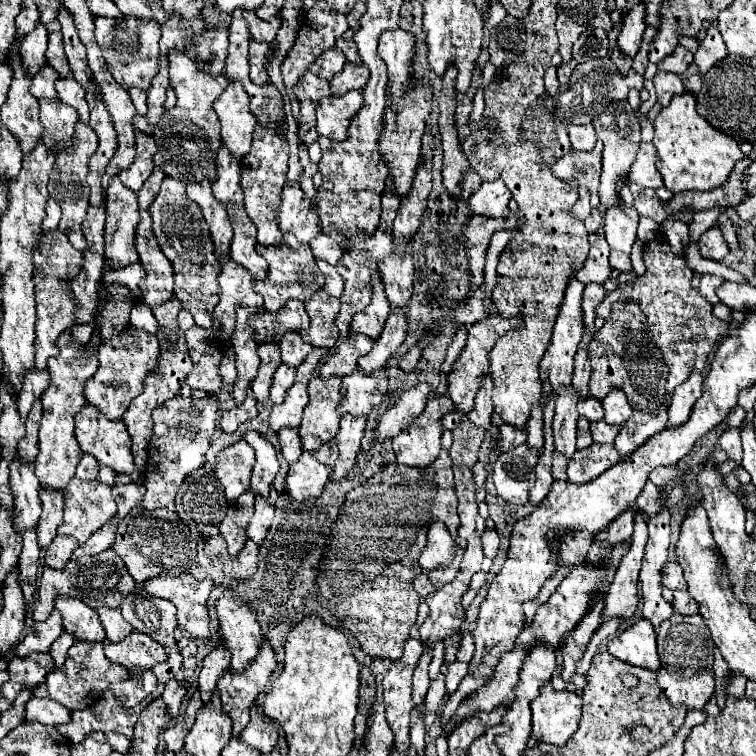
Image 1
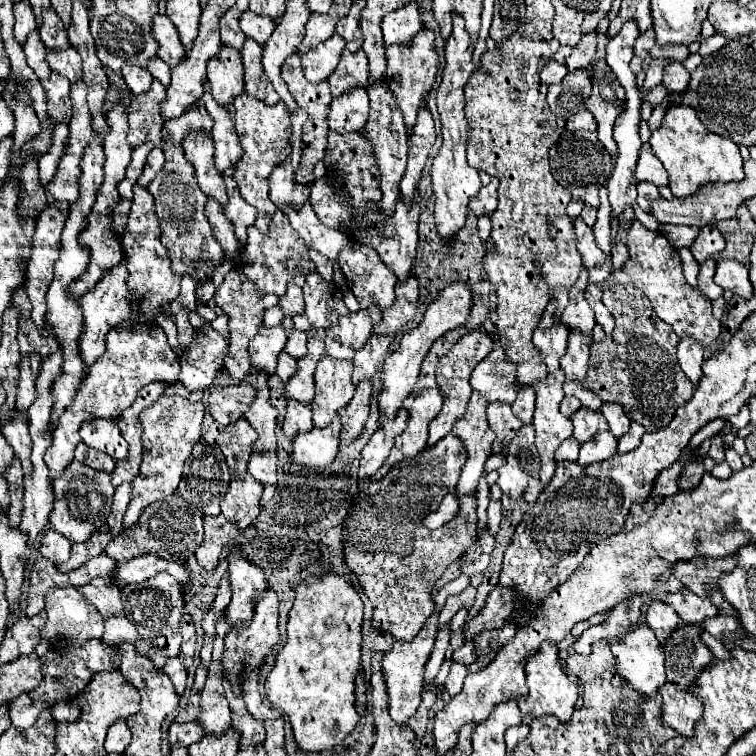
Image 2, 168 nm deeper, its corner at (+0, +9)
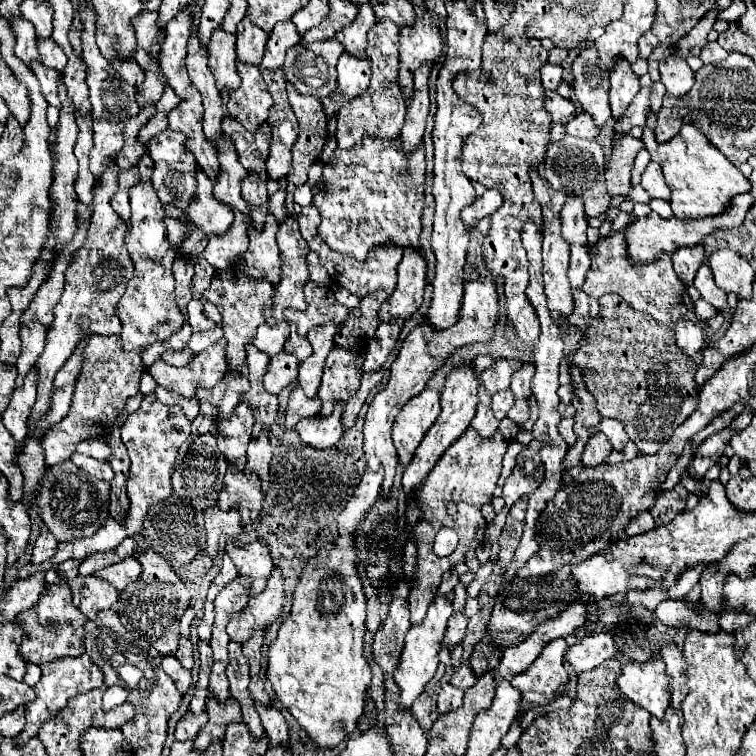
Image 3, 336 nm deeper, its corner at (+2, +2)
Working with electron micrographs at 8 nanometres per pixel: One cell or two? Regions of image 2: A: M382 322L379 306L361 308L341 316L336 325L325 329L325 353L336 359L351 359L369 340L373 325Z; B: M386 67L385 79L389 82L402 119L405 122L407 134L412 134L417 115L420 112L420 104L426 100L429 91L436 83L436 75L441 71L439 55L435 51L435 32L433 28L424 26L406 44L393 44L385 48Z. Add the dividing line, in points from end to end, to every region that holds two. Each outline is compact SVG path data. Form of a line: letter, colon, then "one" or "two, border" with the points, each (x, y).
A: one
B: one

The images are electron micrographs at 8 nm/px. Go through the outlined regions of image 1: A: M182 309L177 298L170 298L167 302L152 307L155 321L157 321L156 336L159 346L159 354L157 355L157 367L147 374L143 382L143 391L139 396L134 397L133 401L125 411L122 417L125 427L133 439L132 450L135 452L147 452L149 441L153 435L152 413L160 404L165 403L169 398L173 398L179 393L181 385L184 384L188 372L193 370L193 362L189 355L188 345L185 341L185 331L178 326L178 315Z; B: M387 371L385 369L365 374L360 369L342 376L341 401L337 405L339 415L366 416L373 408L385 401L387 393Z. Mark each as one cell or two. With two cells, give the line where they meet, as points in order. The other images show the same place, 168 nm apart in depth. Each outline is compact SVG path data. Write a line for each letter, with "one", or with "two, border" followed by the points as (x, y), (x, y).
A: one
B: one

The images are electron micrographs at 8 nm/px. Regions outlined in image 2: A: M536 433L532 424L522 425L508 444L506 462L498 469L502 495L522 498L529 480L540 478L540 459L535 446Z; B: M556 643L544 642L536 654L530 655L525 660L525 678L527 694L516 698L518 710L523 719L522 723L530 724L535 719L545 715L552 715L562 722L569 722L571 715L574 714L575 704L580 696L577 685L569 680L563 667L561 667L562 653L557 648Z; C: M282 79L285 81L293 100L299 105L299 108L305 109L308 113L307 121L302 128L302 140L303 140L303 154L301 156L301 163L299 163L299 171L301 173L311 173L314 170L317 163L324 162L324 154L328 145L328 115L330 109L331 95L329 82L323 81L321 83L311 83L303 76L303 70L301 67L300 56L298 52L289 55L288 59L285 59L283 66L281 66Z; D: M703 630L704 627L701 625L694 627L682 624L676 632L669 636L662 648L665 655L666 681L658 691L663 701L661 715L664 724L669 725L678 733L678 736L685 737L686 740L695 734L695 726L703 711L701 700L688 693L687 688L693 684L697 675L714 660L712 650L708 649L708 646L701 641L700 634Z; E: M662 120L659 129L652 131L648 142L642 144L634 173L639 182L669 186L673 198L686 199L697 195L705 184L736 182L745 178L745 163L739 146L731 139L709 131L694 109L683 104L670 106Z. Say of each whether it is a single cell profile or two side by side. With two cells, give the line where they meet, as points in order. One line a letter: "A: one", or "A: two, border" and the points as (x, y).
A: one
B: one
C: one
D: one
E: two, border (648, 141), (653, 153), (667, 173), (668, 185)

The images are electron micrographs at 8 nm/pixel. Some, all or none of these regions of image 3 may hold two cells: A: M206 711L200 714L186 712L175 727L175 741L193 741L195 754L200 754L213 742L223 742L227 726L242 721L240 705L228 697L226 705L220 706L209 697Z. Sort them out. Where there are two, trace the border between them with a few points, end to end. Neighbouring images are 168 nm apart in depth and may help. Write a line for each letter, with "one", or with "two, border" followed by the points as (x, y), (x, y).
A: two, border (206, 711), (207, 720), (193, 741)

